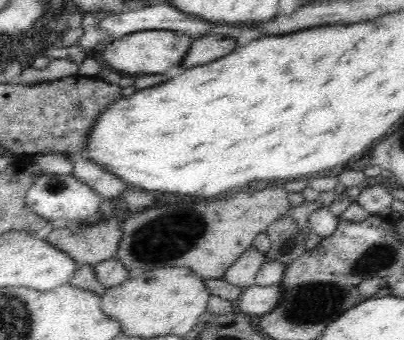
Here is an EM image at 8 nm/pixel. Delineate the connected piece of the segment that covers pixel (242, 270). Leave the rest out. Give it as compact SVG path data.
M251 246L229 266L222 278L237 287L251 287L263 261L264 254Z

